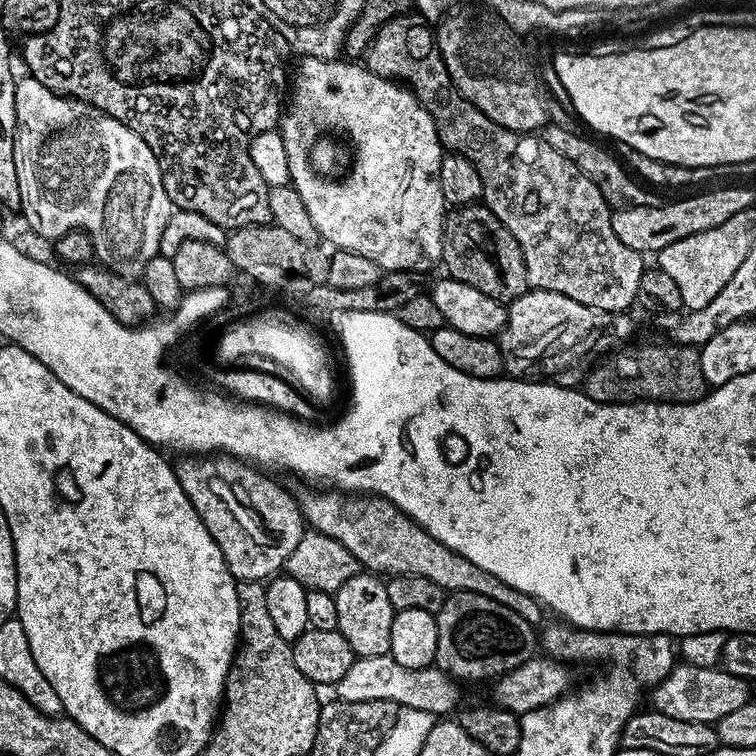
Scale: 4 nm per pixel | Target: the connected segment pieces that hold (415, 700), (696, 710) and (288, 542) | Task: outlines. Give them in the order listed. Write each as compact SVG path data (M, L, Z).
M390 654L357 657L350 670L334 686L335 695L344 701L393 701L401 708L426 710L435 716L449 715L460 700L457 681L440 668L410 668L394 662Z
M680 662L662 683L651 689L651 707L677 720L715 725L750 700L748 688L750 686L747 681L740 676L730 675L721 667L698 667L696 664Z
M227 454L213 458L180 458L175 461L176 477L180 479L182 490L190 498L194 510L202 518L206 530L210 530L210 538L222 550L226 566L237 581L267 581L277 575L287 565L290 554L294 554L294 546L304 536L306 521L301 512L297 497L287 492L280 484L271 480L271 475L257 470L253 465Z

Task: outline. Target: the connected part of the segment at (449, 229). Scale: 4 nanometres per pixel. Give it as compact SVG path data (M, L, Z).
M480 202L465 204L445 215L442 268L451 279L466 282L466 286L474 286L474 290L501 302L516 300L530 288L524 255L514 234Z

